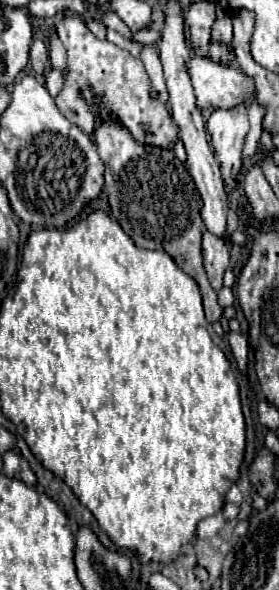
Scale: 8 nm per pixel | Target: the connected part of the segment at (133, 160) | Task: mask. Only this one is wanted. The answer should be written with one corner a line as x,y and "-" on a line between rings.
81,88
81,98
87,106
99,114
97,126
91,134
97,152
105,164
105,192
109,206
123,232
139,248
161,248
175,260
175,264
195,278
203,294
203,308
209,322
221,318
223,308
217,302
217,292
205,278
203,258
201,258
201,232
205,228
201,220
201,196
193,186
193,178
183,166
183,162
165,148
145,146
137,142
131,132
121,124
121,120
103,108
103,98
91,88

